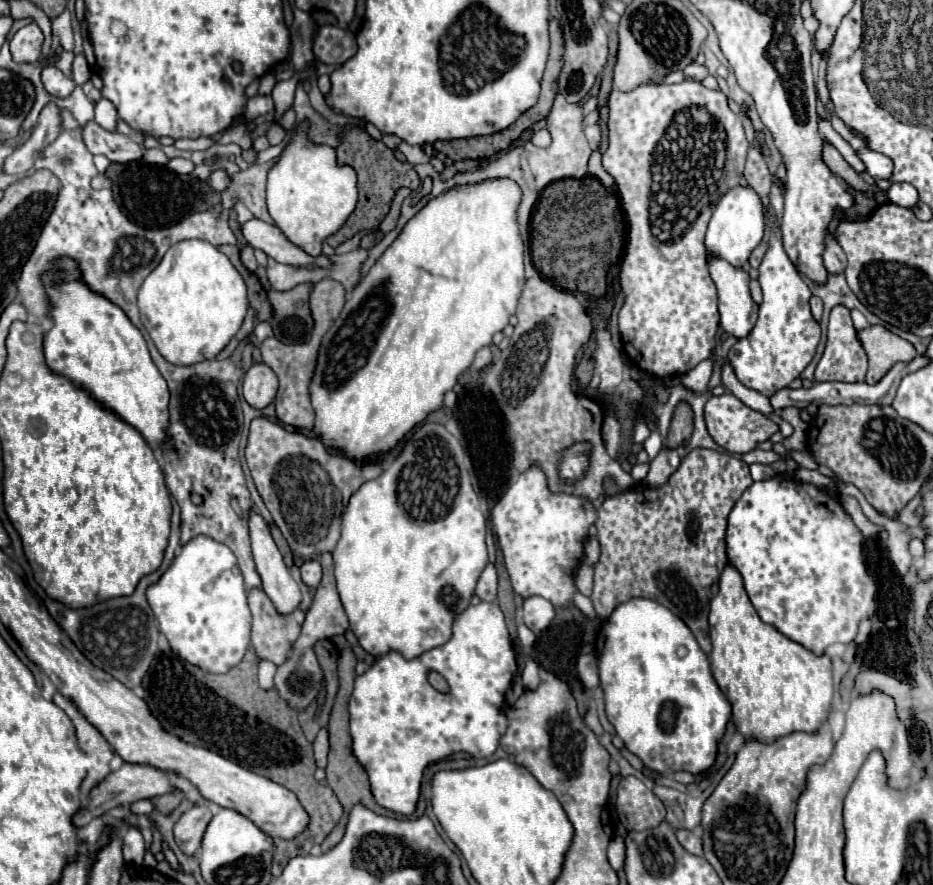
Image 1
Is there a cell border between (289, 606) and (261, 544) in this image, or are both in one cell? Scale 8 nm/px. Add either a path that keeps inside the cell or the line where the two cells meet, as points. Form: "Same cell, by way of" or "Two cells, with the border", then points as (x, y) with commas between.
Same cell, by way of (282, 581)

